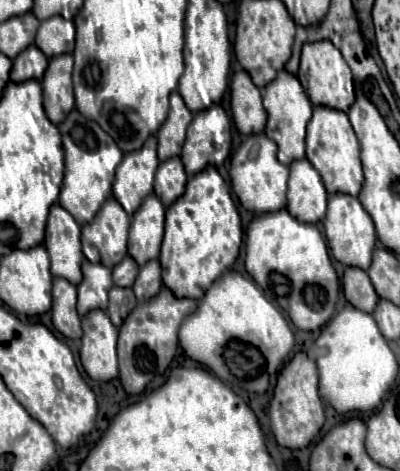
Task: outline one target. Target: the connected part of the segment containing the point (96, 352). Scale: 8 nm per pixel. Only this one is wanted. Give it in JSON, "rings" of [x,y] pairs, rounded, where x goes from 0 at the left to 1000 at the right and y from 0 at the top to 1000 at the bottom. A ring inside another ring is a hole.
{"rings":[[[230,660],[205,677],[205,737],[200,737],[200,766],[235,809],[280,809],[295,800],[295,762],[290,762],[290,720],[295,699],[275,686],[260,660]]]}

